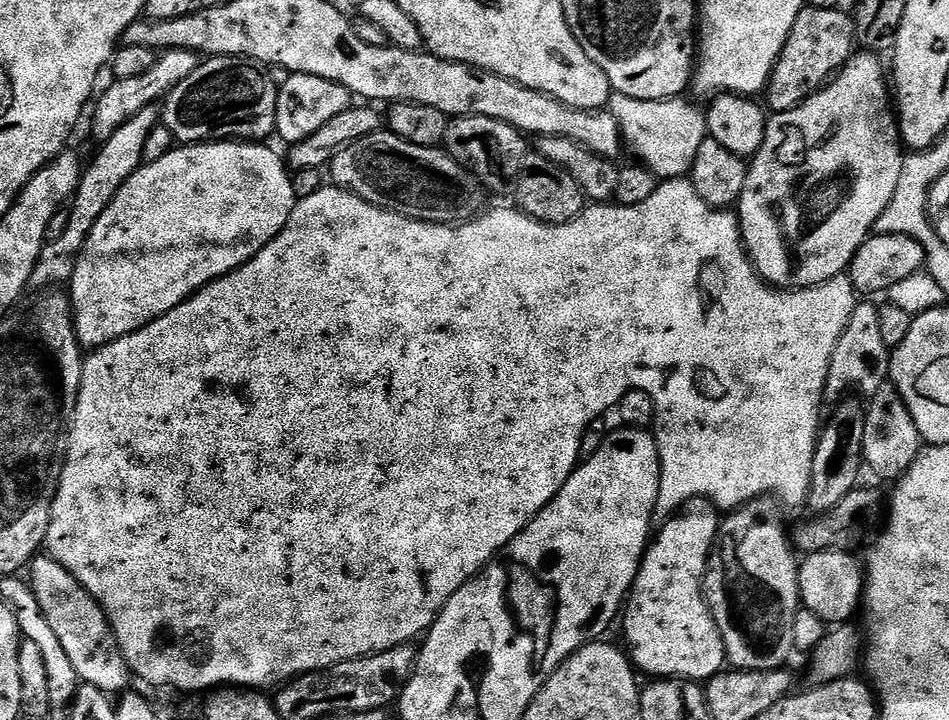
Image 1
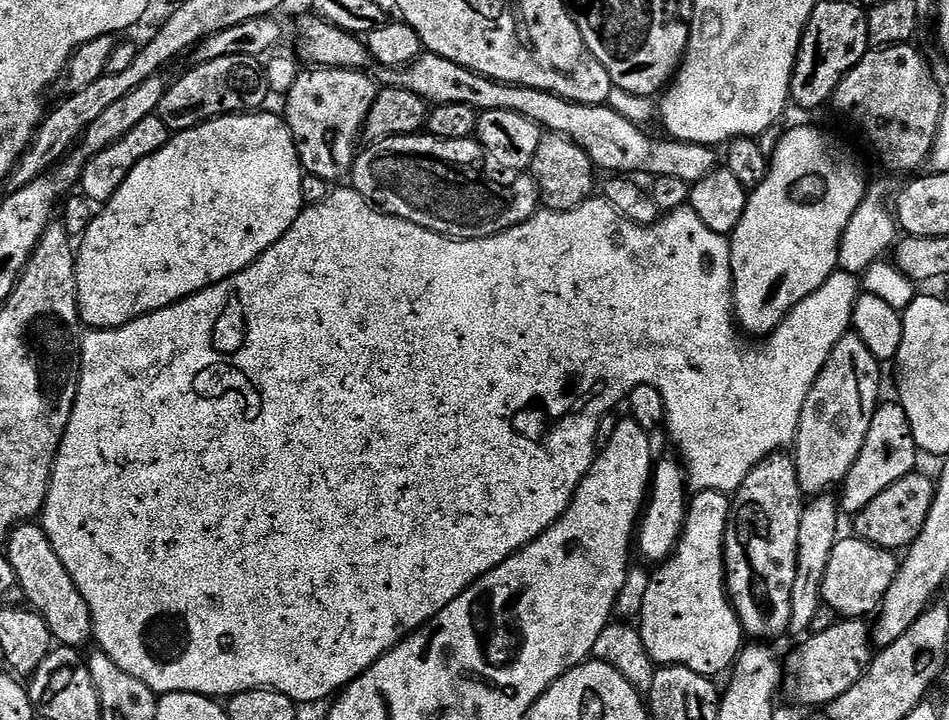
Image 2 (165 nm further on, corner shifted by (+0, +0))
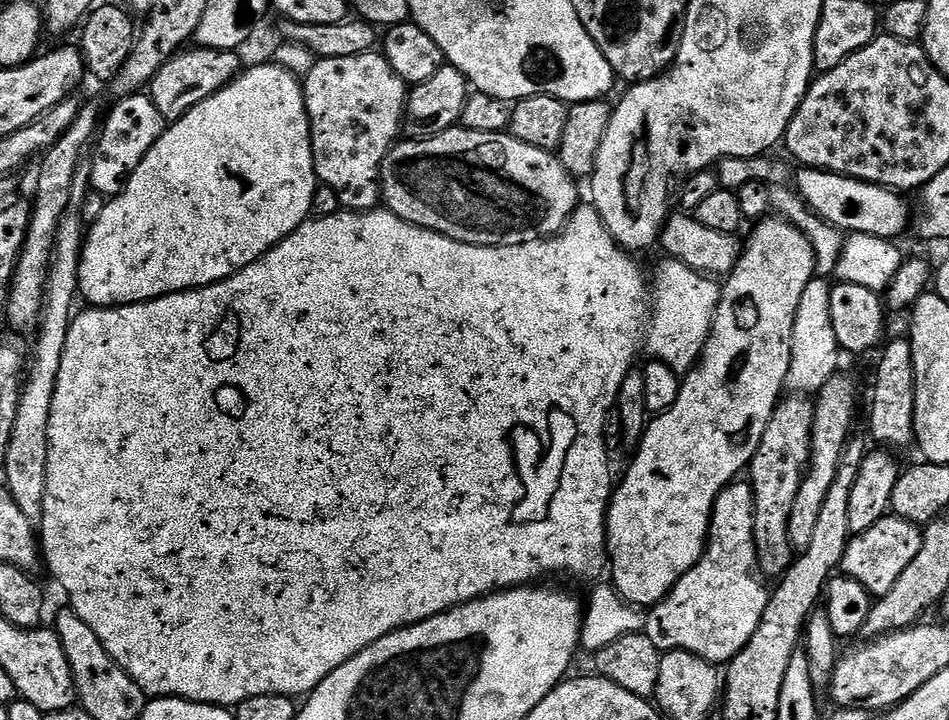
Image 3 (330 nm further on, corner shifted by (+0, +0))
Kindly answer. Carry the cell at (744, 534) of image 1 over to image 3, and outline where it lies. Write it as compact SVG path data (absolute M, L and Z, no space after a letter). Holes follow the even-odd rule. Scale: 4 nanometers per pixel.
M788 394L777 404L762 442L750 465L750 483L756 509L754 510L754 546L756 566L765 577L783 576L794 559L788 537L790 506L794 506L794 494L798 494L802 470L807 469L812 453L812 427L815 403L804 394Z

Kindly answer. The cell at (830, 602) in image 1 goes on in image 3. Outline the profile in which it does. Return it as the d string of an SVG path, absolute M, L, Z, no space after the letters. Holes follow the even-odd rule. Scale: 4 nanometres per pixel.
M886 515L874 522L870 530L853 535L840 559L839 571L854 582L860 582L873 598L890 594L894 582L902 578L906 566L910 566L918 550L922 550L923 537L921 525L906 522L901 516Z

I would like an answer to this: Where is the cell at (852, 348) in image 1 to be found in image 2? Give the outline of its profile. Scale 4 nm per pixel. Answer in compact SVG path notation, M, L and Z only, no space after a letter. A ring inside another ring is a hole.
M851 330L830 350L830 358L826 358L826 366L822 366L806 398L806 406L802 406L794 445L796 473L805 497L831 493L832 487L843 485L846 474L850 474L850 466L854 466L862 442L866 442L866 430L870 430L870 422L882 400L880 368L881 361L870 354L866 342Z

